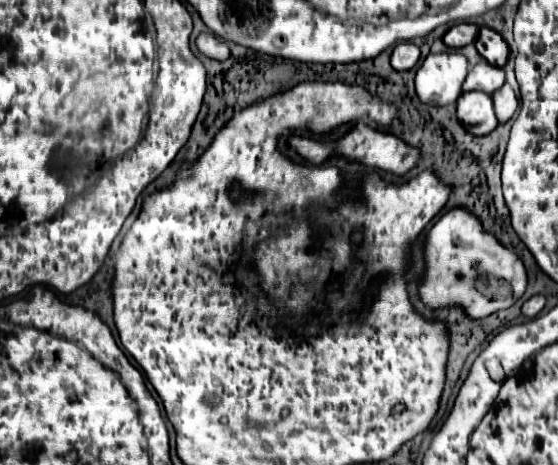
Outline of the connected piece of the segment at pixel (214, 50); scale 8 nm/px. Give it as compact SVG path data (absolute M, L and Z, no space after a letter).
M199 34L197 40L197 50L201 54L205 54L207 58L213 58L213 60L227 60L229 58L229 46L217 38L215 34Z

